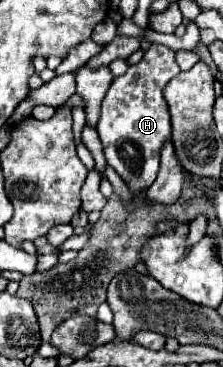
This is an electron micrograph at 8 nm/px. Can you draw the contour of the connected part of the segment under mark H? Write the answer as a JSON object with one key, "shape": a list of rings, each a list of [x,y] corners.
{"shape":[[[150,45],[138,65],[128,67],[122,77],[112,81],[108,95],[100,107],[100,119],[96,131],[100,135],[104,155],[108,165],[116,169],[116,173],[138,191],[142,187],[150,187],[156,179],[160,165],[160,145],[164,139],[170,139],[170,111],[164,101],[164,85],[180,73],[180,67],[174,61],[174,51],[164,45]]]}

